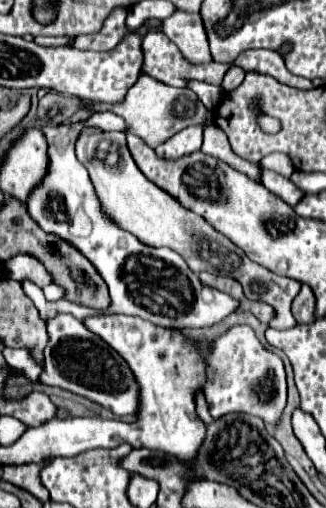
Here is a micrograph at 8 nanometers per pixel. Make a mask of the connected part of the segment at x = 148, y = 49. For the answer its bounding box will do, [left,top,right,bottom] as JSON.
[142,19,230,87]

